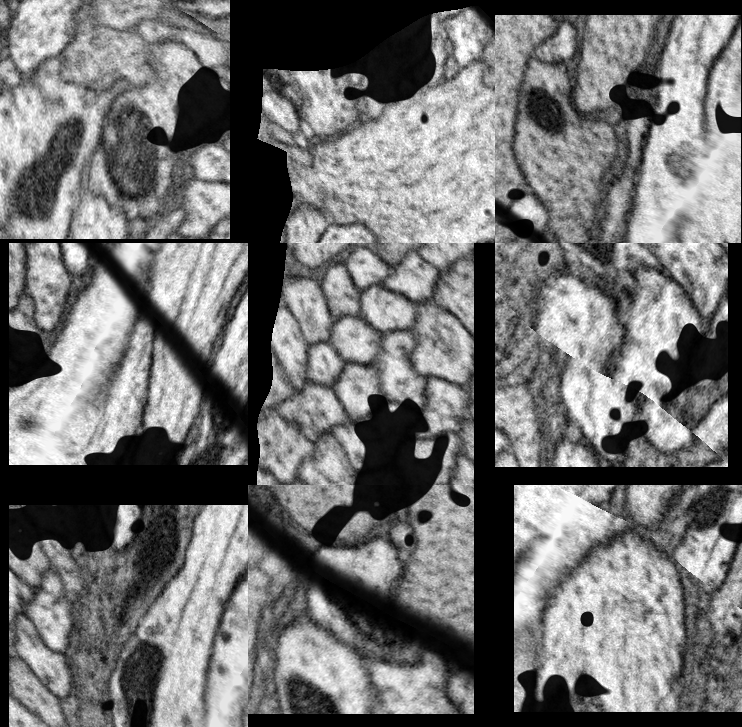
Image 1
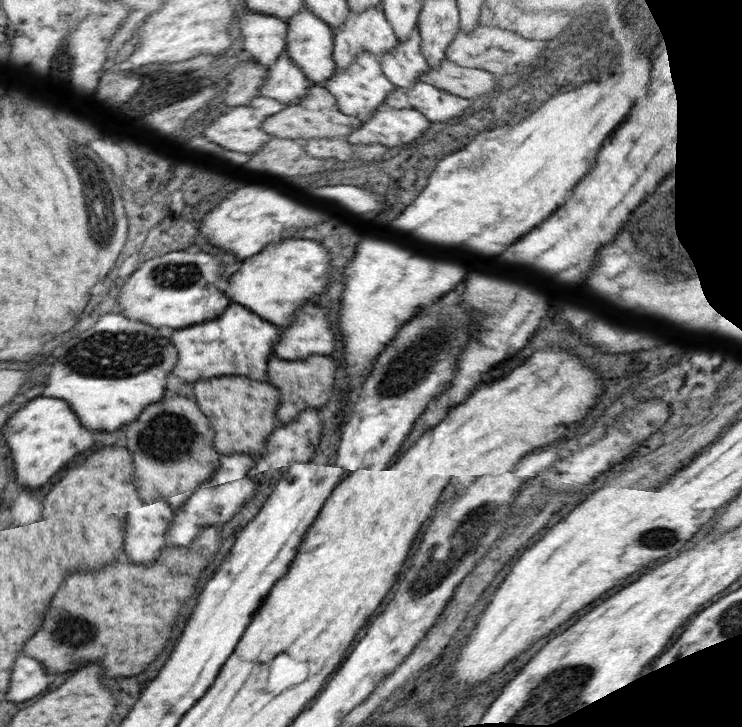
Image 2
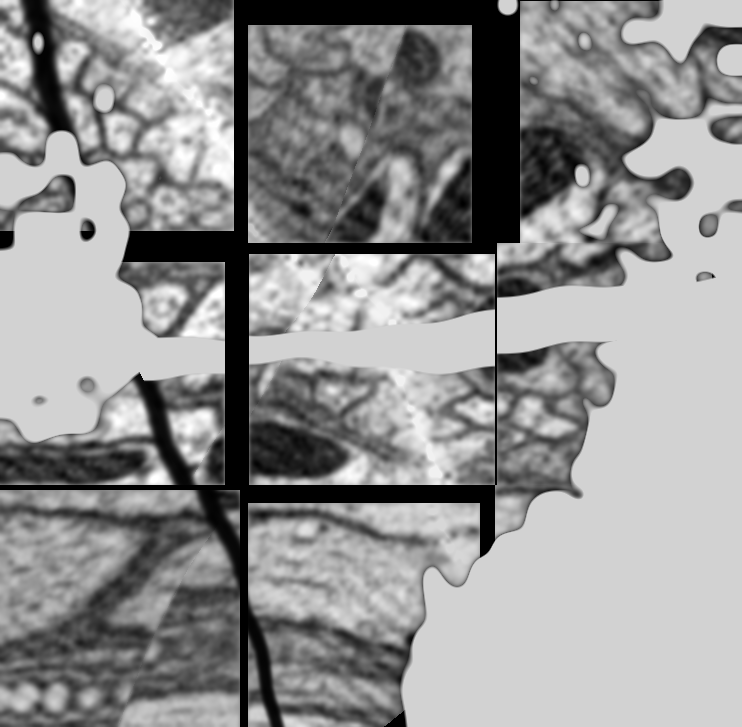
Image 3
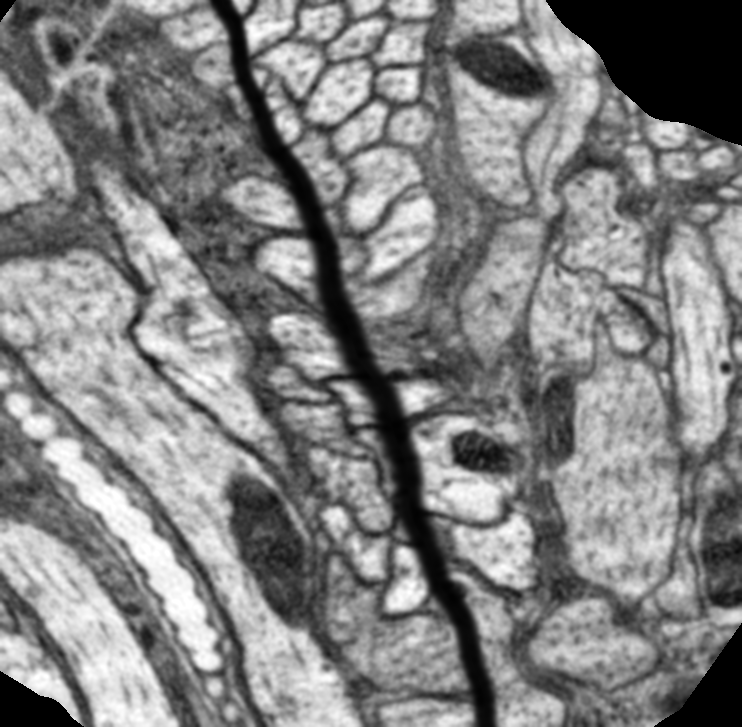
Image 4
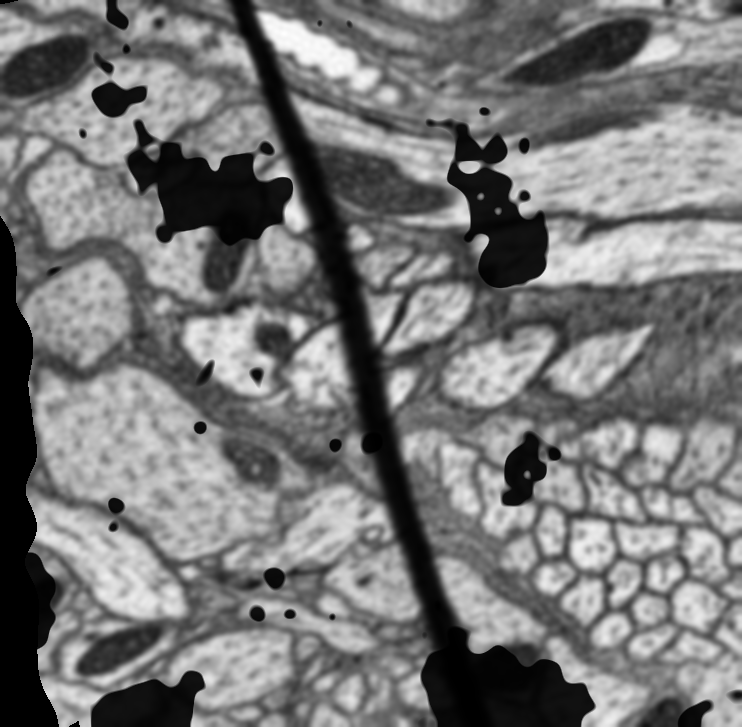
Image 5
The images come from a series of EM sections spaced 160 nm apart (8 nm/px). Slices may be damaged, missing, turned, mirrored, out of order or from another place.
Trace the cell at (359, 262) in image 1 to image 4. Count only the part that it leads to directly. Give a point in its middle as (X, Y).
(400, 85)

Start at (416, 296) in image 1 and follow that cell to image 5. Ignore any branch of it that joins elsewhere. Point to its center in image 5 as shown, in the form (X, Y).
(550, 535)

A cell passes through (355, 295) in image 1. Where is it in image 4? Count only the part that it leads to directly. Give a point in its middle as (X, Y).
(403, 42)

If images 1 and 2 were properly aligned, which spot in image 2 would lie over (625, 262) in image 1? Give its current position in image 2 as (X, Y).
(188, 285)

